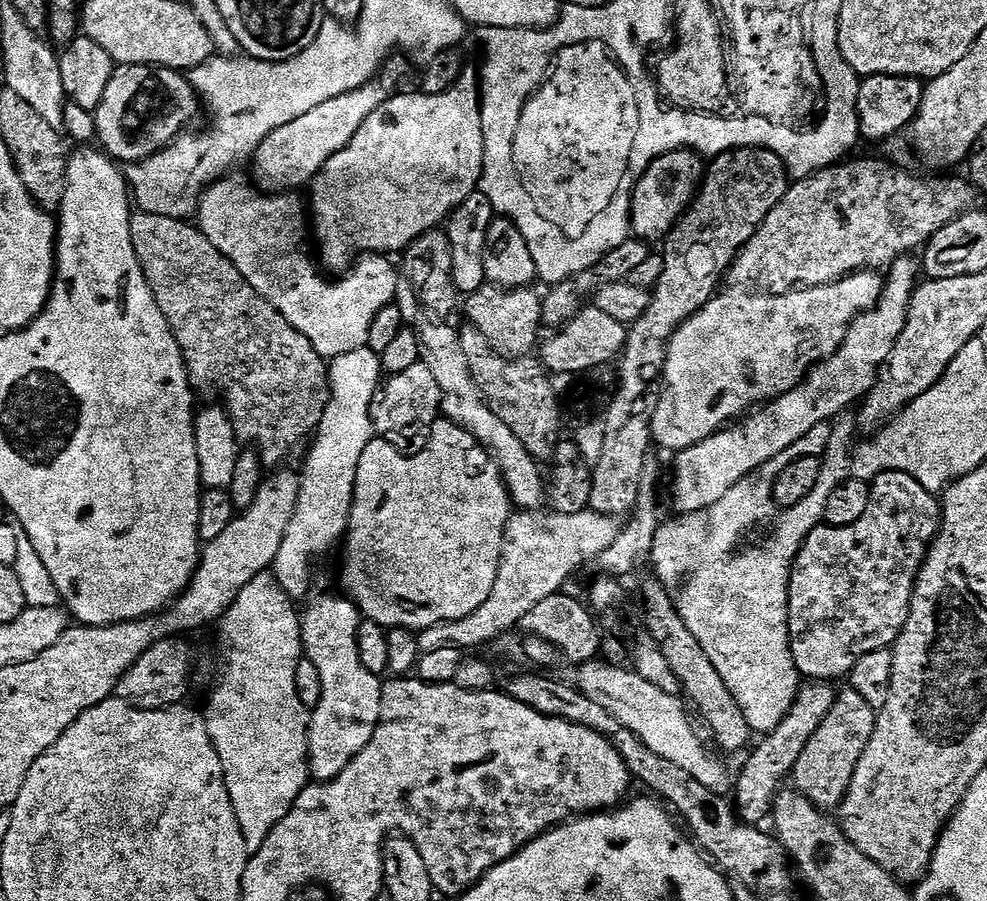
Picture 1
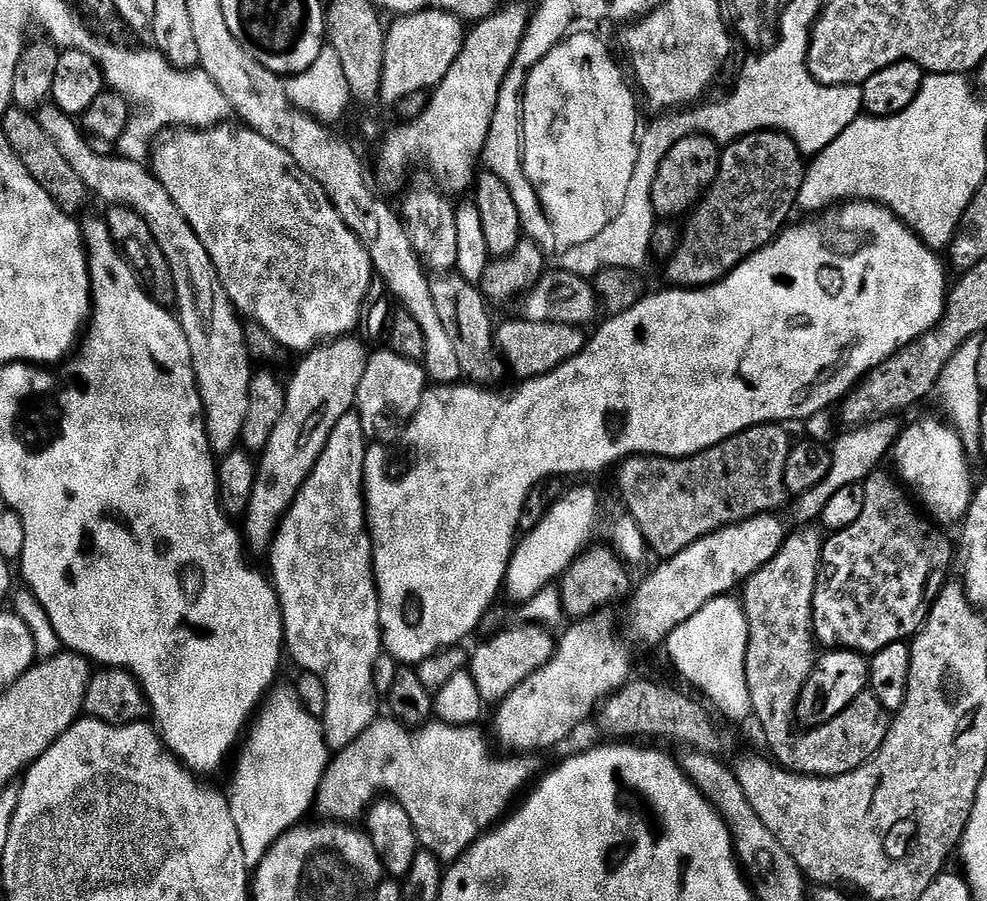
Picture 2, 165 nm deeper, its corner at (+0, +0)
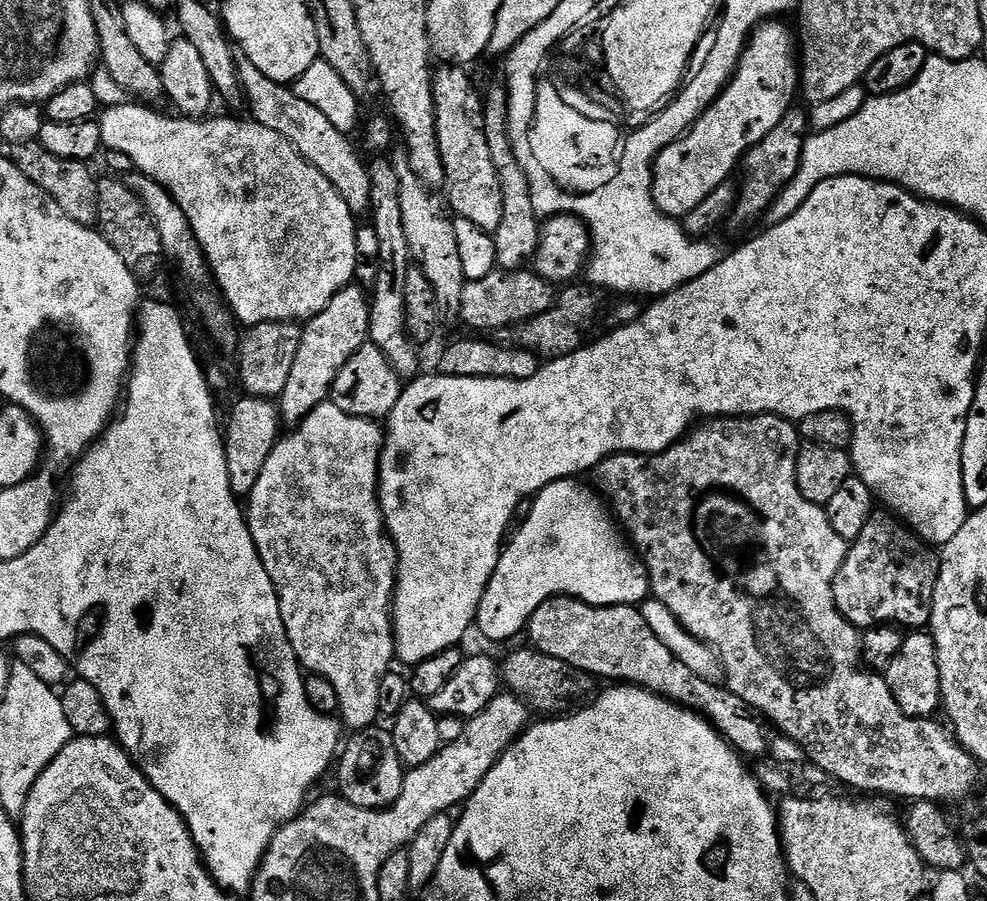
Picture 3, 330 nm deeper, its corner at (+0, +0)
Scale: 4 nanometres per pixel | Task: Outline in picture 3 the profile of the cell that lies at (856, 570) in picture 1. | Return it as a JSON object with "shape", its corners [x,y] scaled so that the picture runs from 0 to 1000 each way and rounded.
{"shape":[[[884,572],[883,577],[877,579],[877,588],[862,600],[843,647],[847,675],[868,699],[893,695],[935,698],[944,686],[952,618],[907,572],[895,572]]]}

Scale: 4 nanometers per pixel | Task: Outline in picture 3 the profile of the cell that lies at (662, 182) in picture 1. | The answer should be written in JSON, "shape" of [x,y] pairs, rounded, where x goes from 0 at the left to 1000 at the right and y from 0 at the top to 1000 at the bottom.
{"shape":[[[779,20],[766,28],[761,43],[757,48],[757,52],[750,62],[750,72],[746,80],[743,81],[742,88],[732,99],[730,104],[725,112],[713,124],[700,143],[688,155],[685,155],[679,162],[675,162],[665,173],[665,181],[661,183],[661,219],[667,229],[667,233],[671,233],[673,240],[682,242],[692,242],[695,238],[699,238],[699,233],[703,233],[707,229],[707,224],[711,224],[711,220],[715,220],[719,214],[732,203],[733,200],[739,199],[743,194],[742,190],[747,190],[748,183],[753,179],[755,169],[759,169],[768,158],[772,158],[772,153],[776,153],[776,149],[780,149],[780,144],[784,144],[784,140],[788,140],[788,135],[792,135],[792,131],[798,125],[798,121],[803,119],[805,107],[809,107],[811,98],[811,77],[809,74],[809,49],[804,43],[804,36],[797,31],[794,27],[789,27],[791,23],[786,20]]]}

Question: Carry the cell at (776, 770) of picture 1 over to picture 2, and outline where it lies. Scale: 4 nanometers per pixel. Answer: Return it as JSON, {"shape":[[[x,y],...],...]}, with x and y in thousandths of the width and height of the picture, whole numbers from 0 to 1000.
{"shape":[[[845,719],[830,725],[827,743],[817,752],[811,772],[806,776],[806,802],[816,809],[828,808],[841,797],[849,797],[869,770],[880,767],[881,733],[874,724],[860,719]]]}

